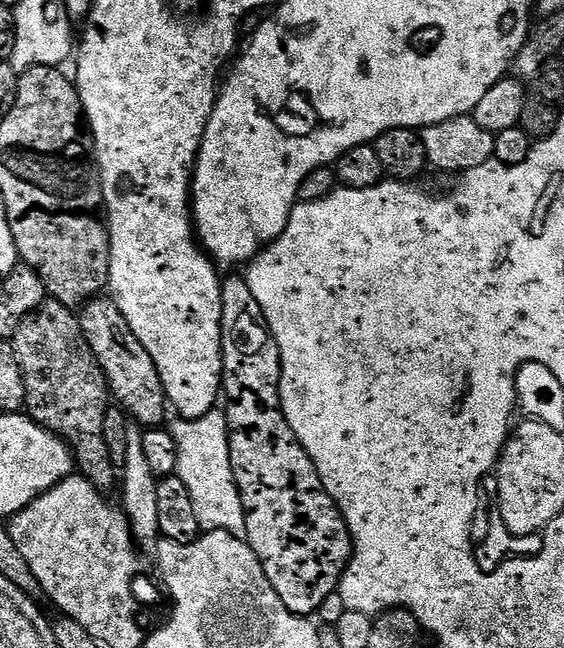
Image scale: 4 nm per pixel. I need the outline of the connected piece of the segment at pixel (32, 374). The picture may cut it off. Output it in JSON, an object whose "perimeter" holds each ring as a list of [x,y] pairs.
{"perimeter":[[[49,298],[38,311],[27,316],[22,326],[18,326],[14,347],[16,361],[20,363],[24,375],[24,408],[27,415],[31,416],[34,423],[40,424],[46,431],[53,432],[58,439],[64,440],[72,452],[79,475],[86,477],[98,489],[115,489],[118,484],[118,465],[110,458],[106,434],[102,434],[102,422],[110,407],[108,379],[104,376],[98,358],[94,358],[86,342],[79,315],[65,304],[59,304]]]}

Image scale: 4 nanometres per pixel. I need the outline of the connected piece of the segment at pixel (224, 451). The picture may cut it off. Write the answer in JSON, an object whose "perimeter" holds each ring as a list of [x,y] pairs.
{"perimeter":[[[216,408],[202,418],[176,418],[173,421],[170,431],[178,446],[176,475],[182,478],[182,482],[186,482],[186,490],[190,490],[190,498],[194,502],[201,529],[204,532],[229,532],[243,537],[246,530],[246,510],[242,506],[242,498],[230,462],[227,413]]]}

